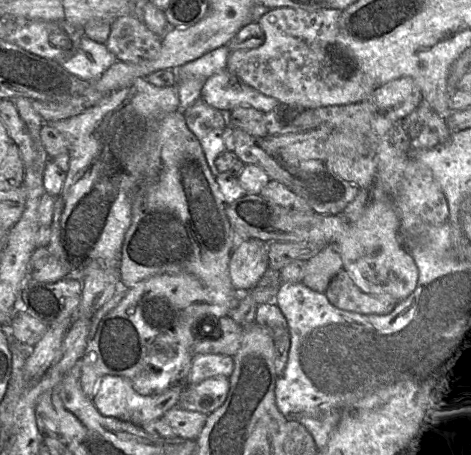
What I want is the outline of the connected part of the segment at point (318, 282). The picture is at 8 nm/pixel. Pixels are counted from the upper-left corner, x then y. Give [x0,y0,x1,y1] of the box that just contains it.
[301,246,343,292]

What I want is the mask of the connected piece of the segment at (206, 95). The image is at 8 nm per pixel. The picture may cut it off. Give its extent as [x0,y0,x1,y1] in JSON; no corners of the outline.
[200,69,280,113]

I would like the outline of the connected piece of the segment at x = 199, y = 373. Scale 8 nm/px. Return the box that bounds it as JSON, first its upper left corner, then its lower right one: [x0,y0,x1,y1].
[189,354,233,385]

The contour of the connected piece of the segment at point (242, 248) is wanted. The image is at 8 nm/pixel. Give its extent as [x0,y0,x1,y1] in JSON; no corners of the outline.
[229,238,267,295]

